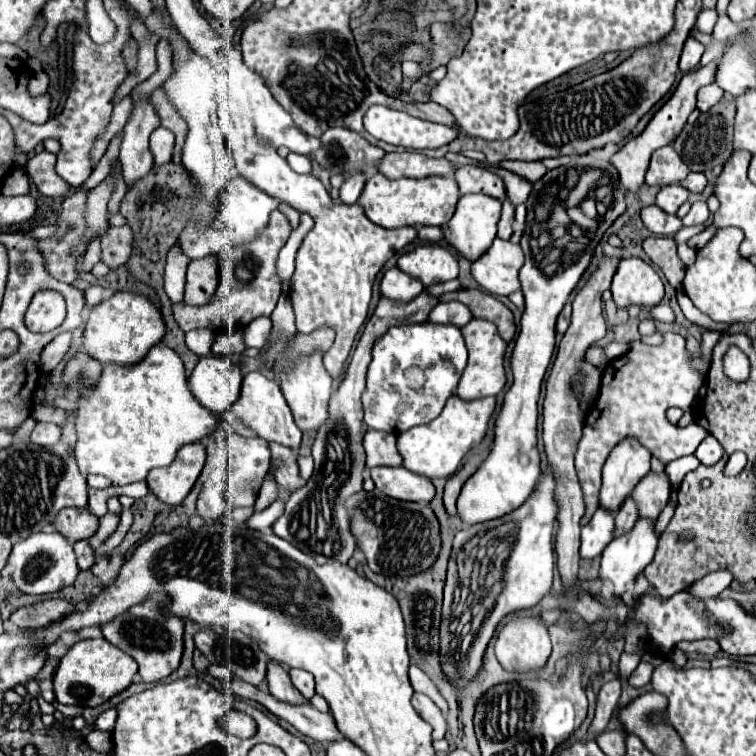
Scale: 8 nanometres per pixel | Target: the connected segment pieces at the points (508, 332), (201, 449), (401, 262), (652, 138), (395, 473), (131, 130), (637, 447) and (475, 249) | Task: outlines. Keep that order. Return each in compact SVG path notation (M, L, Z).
M467 288L439 296L439 302L451 302L451 300L463 302L471 310L473 318L493 322L505 342L509 342L515 336L515 322L513 322L511 310L503 302L499 302L495 296L483 290L467 290Z
M187 444L167 468L151 470L147 484L151 492L169 506L179 506L191 492L197 476L203 470L207 452L203 444Z
M423 244L403 254L397 260L397 268L411 278L417 278L423 286L447 282L459 274L455 256L437 244Z
M713 60L709 62L707 66L695 70L695 72L689 72L681 78L681 82L677 84L675 92L671 94L671 98L661 106L661 110L651 118L651 122L647 124L647 128L633 140L629 140L625 146L621 146L621 150L617 154L611 156L611 164L615 166L615 170L619 172L619 182L625 190L629 192L635 192L643 182L645 182L645 172L647 172L647 166L649 166L649 158L653 154L653 150L661 148L661 146L667 146L671 144L677 134L683 130L689 114L695 110L695 96L697 96L697 90L705 84L713 84L715 82L715 74L717 74L717 62L719 60Z
M371 468L371 478L375 486L397 500L405 502L431 502L435 496L435 486L431 484L429 478L417 476L409 472L407 468Z
M147 96L147 98L139 100L133 106L131 116L125 124L121 152L119 152L119 160L121 160L121 168L123 168L127 186L131 186L131 182L147 176L149 170L153 168L149 136L159 126L161 126L161 120L159 120L155 106L151 104L151 98Z
M635 438L623 440L607 458L603 466L603 486L599 492L599 506L605 510L619 510L621 502L631 490L649 474L651 454Z
M467 194L461 196L457 202L457 210L453 214L453 218L445 224L445 240L447 244L451 244L461 256L465 256L467 260L477 260L495 240L497 236L497 222L501 216L501 202L497 198L489 198L483 194Z

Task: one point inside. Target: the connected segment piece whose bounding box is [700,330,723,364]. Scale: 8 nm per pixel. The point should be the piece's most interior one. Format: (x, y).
(710, 338)

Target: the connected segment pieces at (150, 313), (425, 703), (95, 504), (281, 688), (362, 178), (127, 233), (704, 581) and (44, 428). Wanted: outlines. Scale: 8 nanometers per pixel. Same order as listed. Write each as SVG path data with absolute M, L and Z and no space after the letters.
M117 292L109 300L91 308L85 322L83 346L85 352L101 364L127 366L143 360L145 354L163 338L163 334L165 334L165 324L155 304L151 304L141 294Z
M413 694L411 704L419 712L419 716L433 726L433 738L443 738L447 732L447 722L443 712L435 706L435 702L425 694Z
M131 484L129 486L111 486L105 490L89 488L89 510L91 510L91 514L95 514L97 518L103 518L107 514L107 498L109 496L121 496L121 494L135 496L135 488Z
M269 660L269 666L267 666L267 684L269 684L269 692L287 702L287 704L305 704L307 700L301 696L301 692L291 684L291 678L287 674L287 670L275 662L275 660Z
M361 172L361 174L351 174L351 176L345 180L345 184L341 186L341 200L343 200L345 204L355 204L357 198L359 198L359 194L361 194L361 190L363 190L363 186L365 186L365 182L367 182L365 172Z
M129 226L109 228L101 238L101 262L109 266L109 270L117 270L123 266L131 254L133 232Z
M725 570L707 574L705 578L701 578L701 580L695 584L695 590L691 590L691 594L695 594L695 598L711 598L711 596L717 596L717 594L721 594L725 588L729 588L731 580L733 580L731 574L725 572Z
M39 422L31 432L31 442L39 446L53 446L61 438L61 428L57 424L45 424Z

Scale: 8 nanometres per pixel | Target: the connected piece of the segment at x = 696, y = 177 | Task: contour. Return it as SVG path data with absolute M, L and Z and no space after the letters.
M691 172L685 180L681 180L679 182L683 188L687 188L689 192L693 192L693 194L699 194L699 192L703 192L703 188L707 186L707 178L703 176L703 174L697 174L697 172Z

